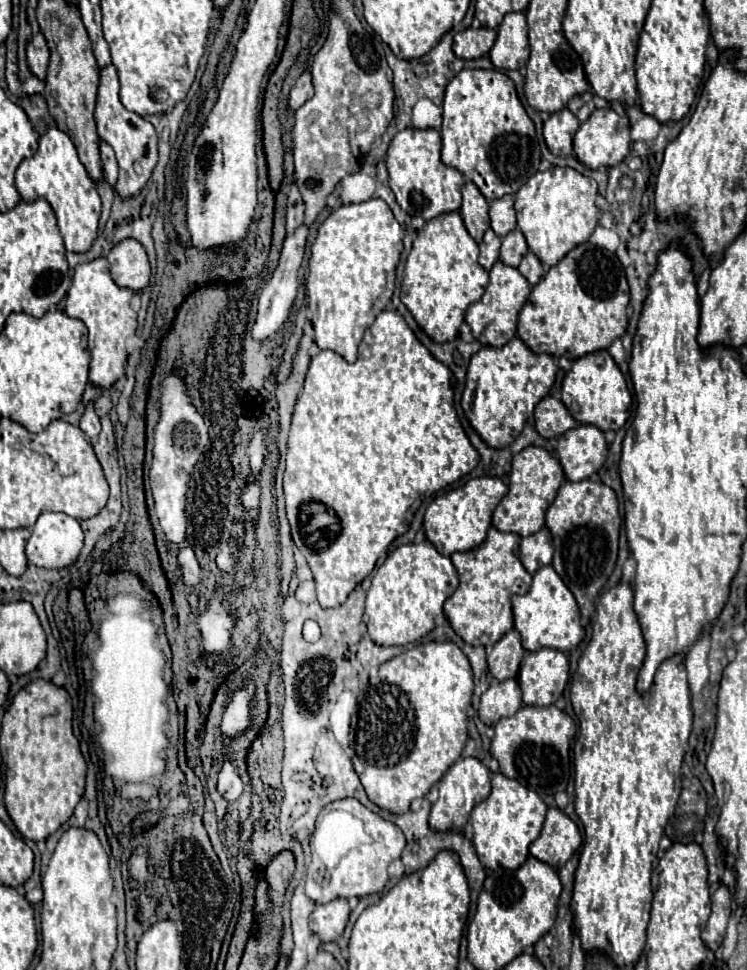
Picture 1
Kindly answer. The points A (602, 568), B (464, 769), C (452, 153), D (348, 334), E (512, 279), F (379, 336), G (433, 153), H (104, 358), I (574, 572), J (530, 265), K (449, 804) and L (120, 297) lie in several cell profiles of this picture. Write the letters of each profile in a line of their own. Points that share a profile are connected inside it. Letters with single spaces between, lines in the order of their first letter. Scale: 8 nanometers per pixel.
A I
B K
C
D
E
F
G
H L
J

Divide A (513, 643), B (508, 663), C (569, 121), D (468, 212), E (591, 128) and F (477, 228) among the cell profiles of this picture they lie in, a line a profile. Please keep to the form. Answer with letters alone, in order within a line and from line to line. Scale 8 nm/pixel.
A B
C
D F
E

